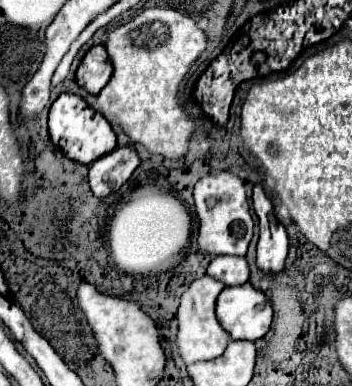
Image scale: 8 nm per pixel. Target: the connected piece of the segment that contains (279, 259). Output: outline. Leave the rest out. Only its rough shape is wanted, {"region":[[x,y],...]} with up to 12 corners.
{"region":[[262,187],[252,207],[260,239],[256,265],[262,273],[284,271],[288,235]]}

